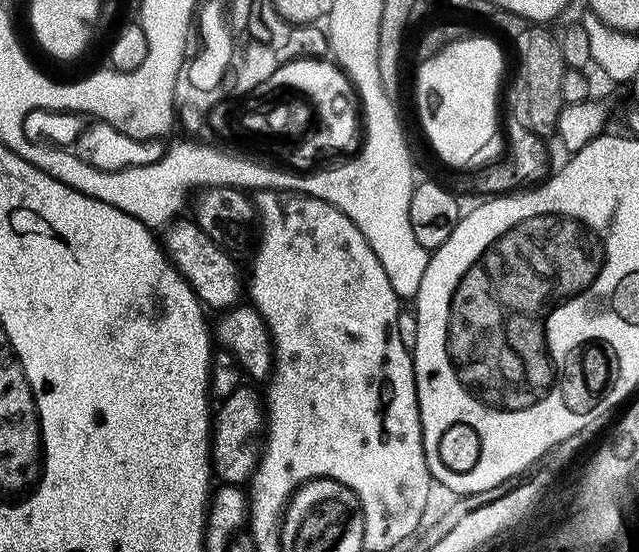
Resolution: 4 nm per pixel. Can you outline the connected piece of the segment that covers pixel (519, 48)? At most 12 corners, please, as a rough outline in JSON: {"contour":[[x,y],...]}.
{"contour":[[557,35],[516,38],[506,102],[521,131],[548,136],[565,106]]}

